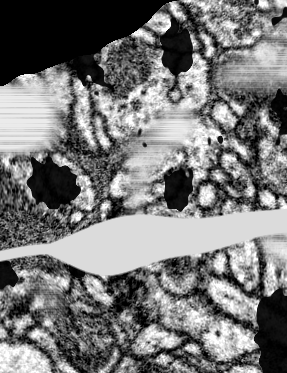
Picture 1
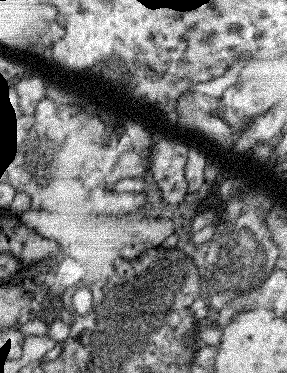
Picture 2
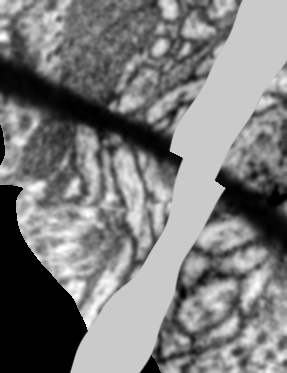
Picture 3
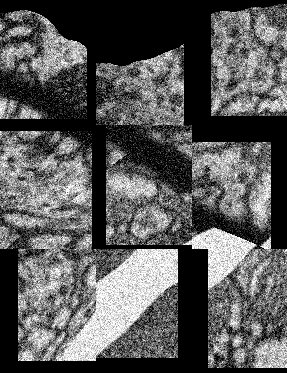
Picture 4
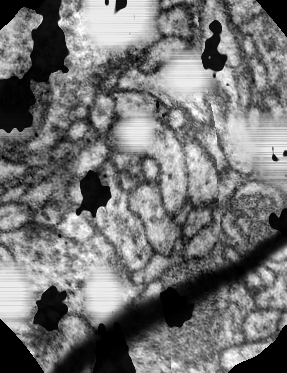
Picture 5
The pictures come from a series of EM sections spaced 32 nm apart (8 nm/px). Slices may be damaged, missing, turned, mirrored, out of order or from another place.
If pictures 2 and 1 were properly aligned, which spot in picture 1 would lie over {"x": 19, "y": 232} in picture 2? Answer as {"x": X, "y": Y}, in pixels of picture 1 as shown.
{"x": 65, "y": 85}

